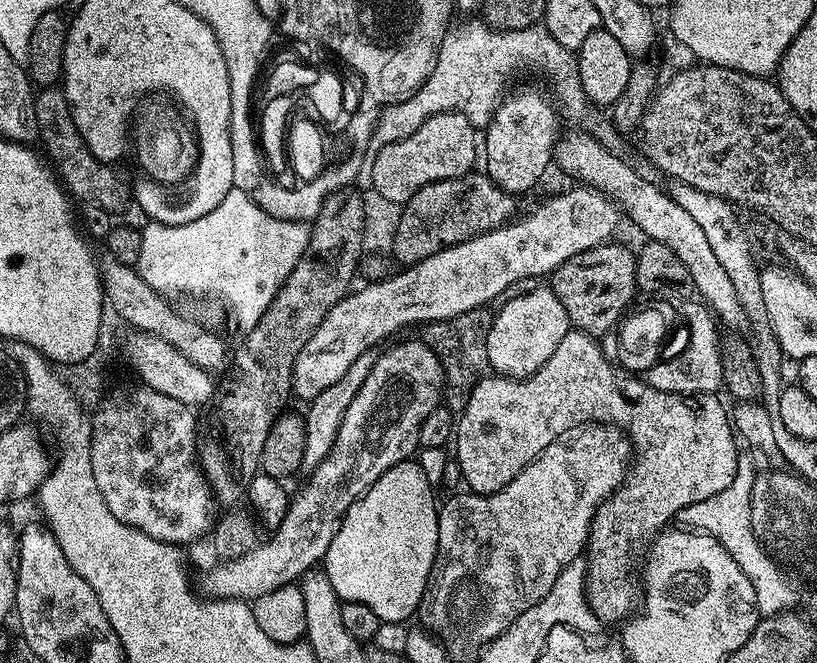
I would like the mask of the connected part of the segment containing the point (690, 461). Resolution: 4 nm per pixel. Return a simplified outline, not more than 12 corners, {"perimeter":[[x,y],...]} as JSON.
{"perimeter":[[658,388],[629,405],[634,464],[687,506],[740,450],[717,393]]}

